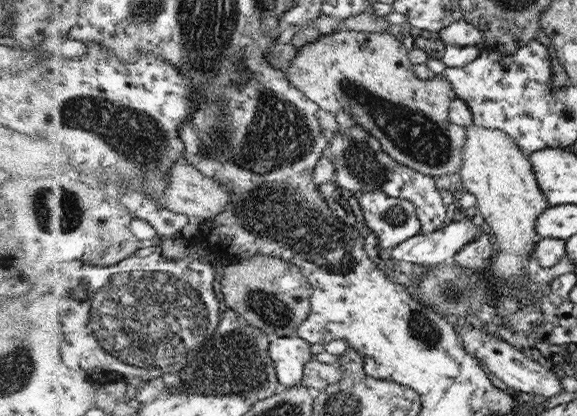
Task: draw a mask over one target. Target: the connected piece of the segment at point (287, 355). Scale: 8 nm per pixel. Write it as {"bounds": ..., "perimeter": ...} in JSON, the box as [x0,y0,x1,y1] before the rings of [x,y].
{"bounds":[270,336,312,387],"perimeter":[[[297,336],[274,337],[270,340],[270,355],[277,366],[280,382],[286,387],[299,387],[305,366],[312,359],[310,343]]]}

